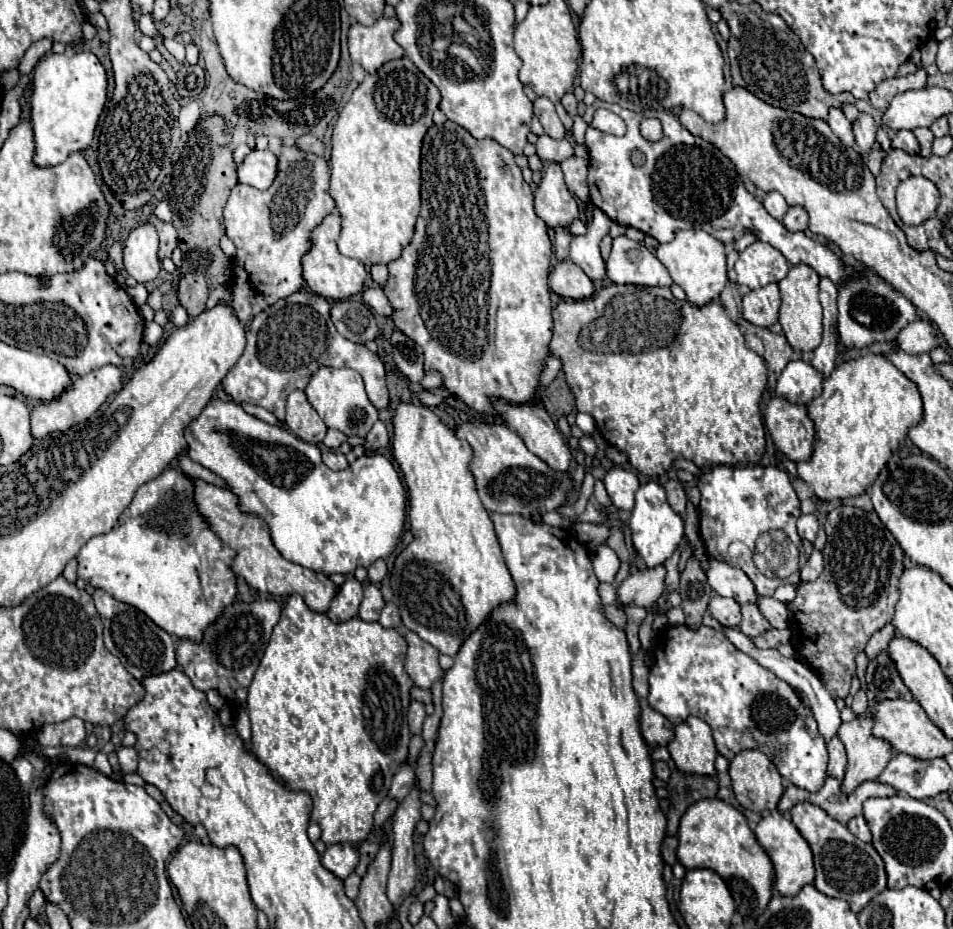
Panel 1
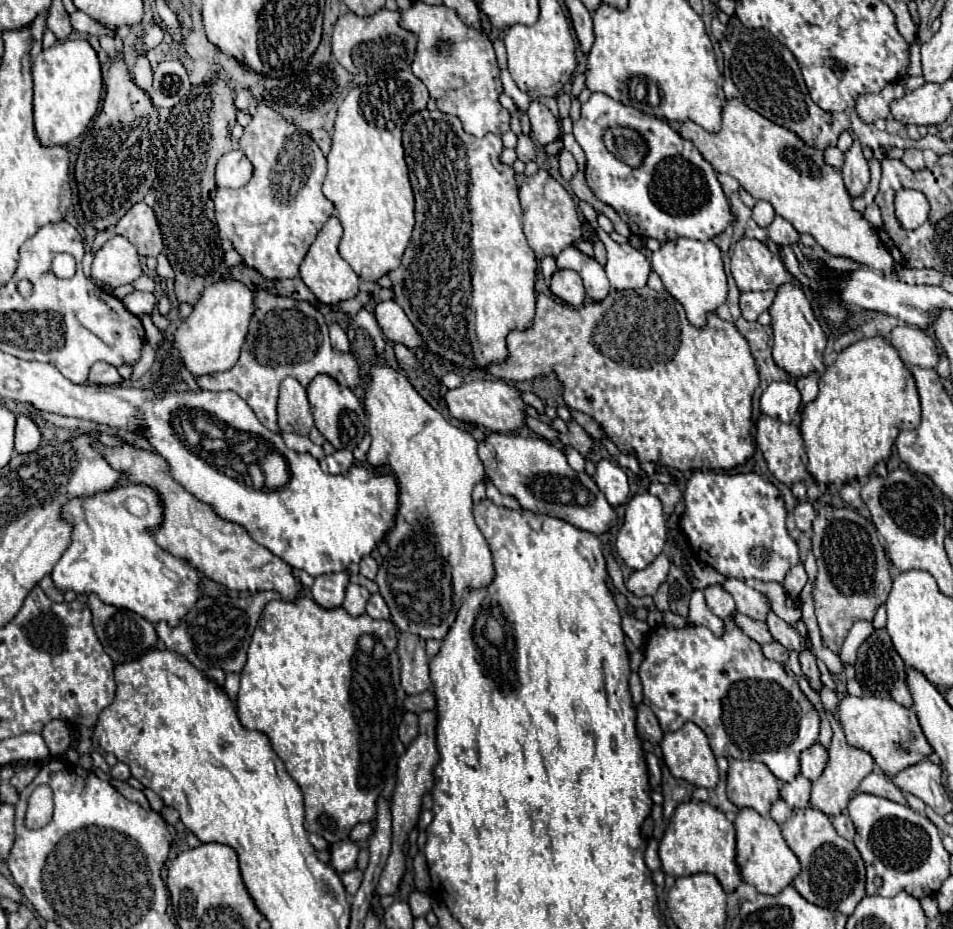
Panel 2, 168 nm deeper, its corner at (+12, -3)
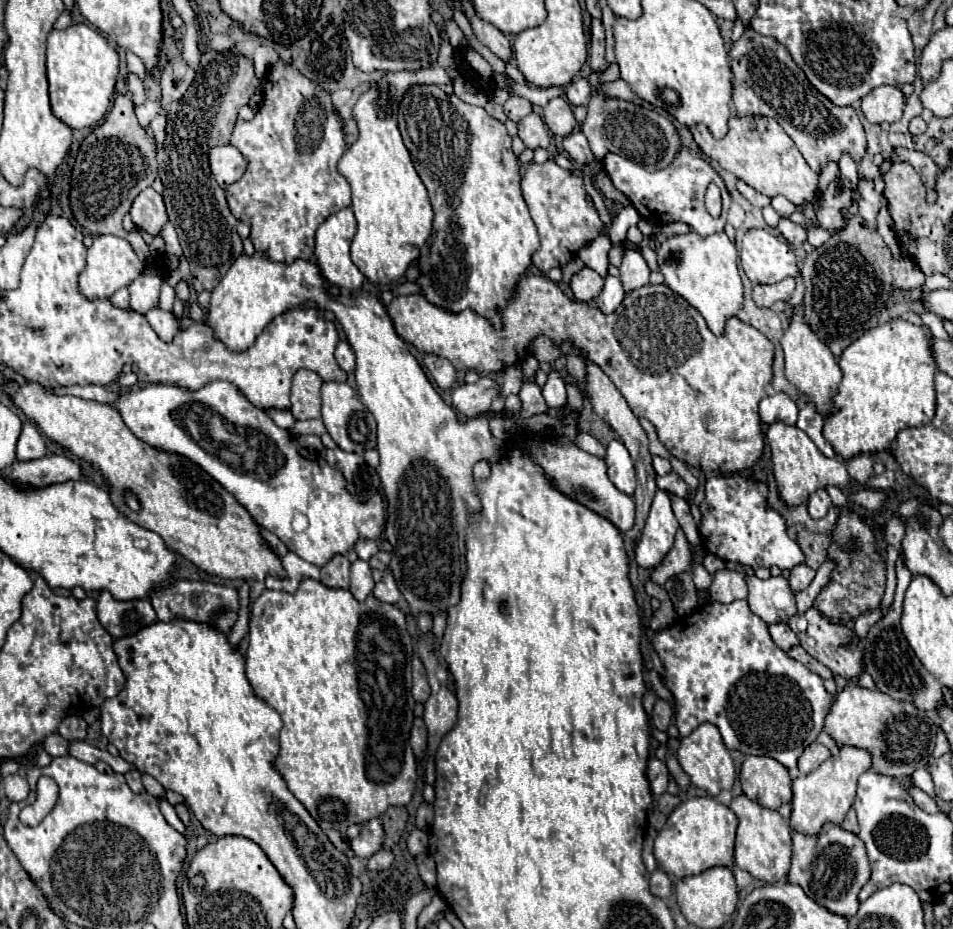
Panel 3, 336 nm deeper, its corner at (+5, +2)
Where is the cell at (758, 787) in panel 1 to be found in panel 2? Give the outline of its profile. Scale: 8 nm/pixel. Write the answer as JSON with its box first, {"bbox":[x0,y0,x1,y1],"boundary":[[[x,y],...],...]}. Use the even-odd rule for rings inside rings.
{"bbox":[728,758,780,816],"boundary":[[[730,758],[728,762],[728,800],[738,808],[754,808],[760,816],[768,816],[770,806],[780,798],[778,778],[756,760]]]}

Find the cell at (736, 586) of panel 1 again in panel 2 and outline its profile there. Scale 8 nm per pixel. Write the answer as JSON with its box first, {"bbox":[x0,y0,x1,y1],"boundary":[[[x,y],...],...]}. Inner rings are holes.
{"bbox":[720,578,770,620],"boundary":[[[726,578],[724,582],[720,582],[720,586],[734,598],[736,610],[740,614],[746,614],[754,620],[764,620],[766,618],[766,612],[770,610],[770,604],[768,604],[764,594],[756,592],[754,588],[746,586],[742,580],[736,580],[736,578]]]}

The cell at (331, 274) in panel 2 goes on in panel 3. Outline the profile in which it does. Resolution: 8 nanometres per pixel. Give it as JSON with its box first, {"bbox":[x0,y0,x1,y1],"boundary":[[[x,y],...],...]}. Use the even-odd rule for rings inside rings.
{"bbox":[315,207,363,291],"boundary":[[[349,207],[333,213],[331,217],[327,217],[319,229],[317,229],[317,239],[315,239],[315,259],[317,259],[317,265],[321,267],[321,273],[323,277],[343,289],[343,291],[359,291],[363,287],[363,273],[355,267],[355,263],[351,261],[351,255],[349,255],[349,245],[355,237],[355,231],[357,231],[357,221],[355,221],[355,215]]]}

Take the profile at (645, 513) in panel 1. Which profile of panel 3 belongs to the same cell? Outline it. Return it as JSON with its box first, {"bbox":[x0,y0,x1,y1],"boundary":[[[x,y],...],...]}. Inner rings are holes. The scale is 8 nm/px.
{"bbox":[635,489,679,569],"boundary":[[[657,489],[649,517],[645,521],[643,537],[635,545],[637,563],[645,569],[657,567],[673,547],[677,529],[679,529],[679,523],[671,511],[671,499],[667,491]]]}

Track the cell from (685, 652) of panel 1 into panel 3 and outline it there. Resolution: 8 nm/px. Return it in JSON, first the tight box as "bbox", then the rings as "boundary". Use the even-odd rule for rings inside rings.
{"bbox":[653,599,831,769],"boundary":[[[745,599],[729,605],[717,601],[703,605],[673,627],[655,633],[653,647],[665,667],[665,685],[675,695],[677,729],[681,737],[687,737],[699,723],[713,723],[727,749],[737,749],[747,755],[767,755],[787,769],[795,769],[803,749],[809,747],[823,729],[831,705],[831,695],[825,691],[823,679],[773,645],[767,623],[749,609]]]}

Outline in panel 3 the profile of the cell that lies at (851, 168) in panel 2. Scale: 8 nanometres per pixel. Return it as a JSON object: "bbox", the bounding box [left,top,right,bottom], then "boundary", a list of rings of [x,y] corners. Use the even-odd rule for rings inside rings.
{"bbox":[859,181,881,229],"boundary":[[[859,181],[859,215],[863,217],[865,225],[869,225],[869,229],[877,229],[877,213],[881,209],[881,201],[879,201],[879,193],[873,189],[873,181]]]}

